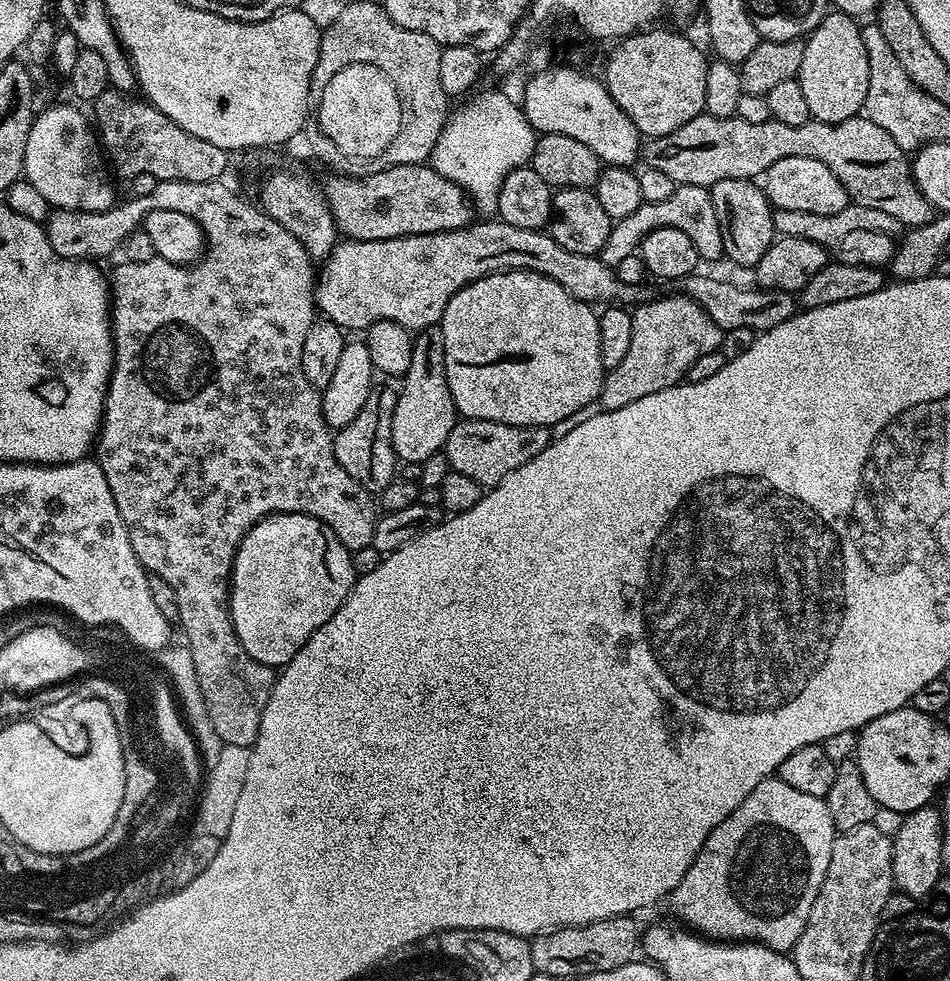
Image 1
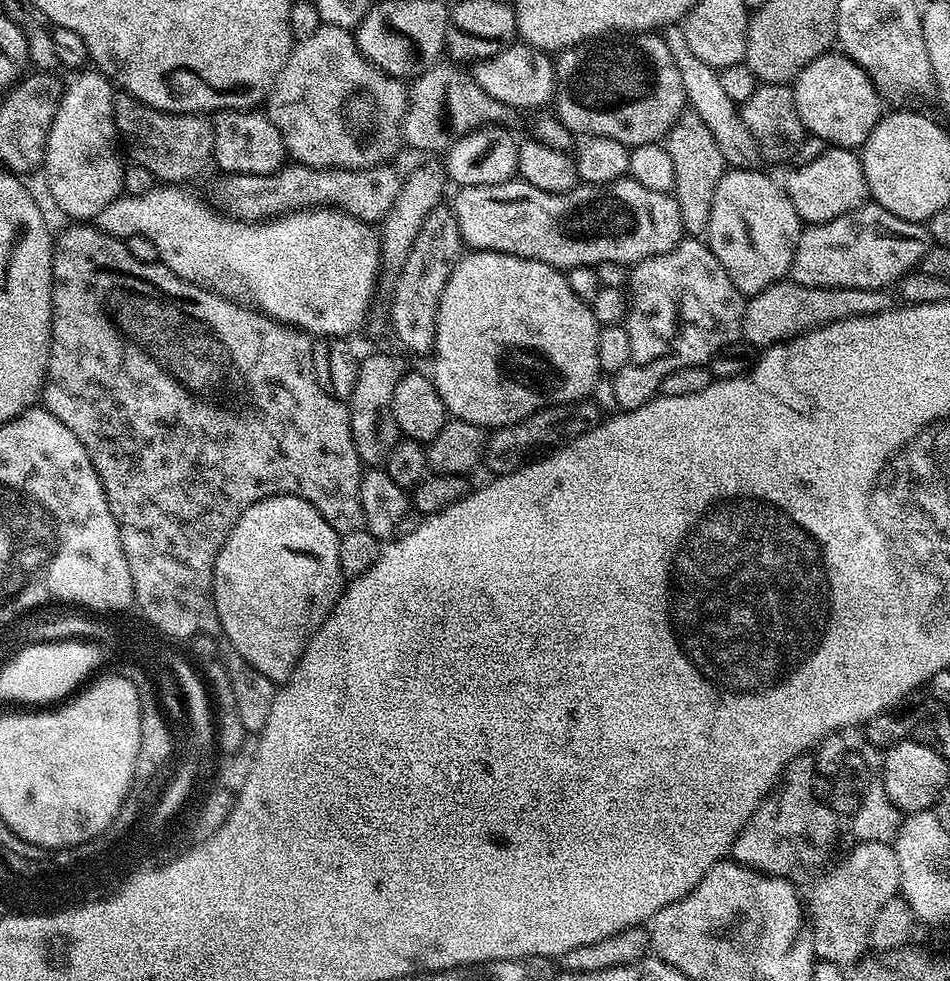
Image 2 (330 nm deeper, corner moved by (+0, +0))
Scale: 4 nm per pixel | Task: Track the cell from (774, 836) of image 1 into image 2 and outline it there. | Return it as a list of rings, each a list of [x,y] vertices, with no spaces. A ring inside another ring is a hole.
[[[805,754],[791,760],[786,770],[782,770],[776,787],[768,793],[758,810],[754,810],[746,826],[742,826],[732,847],[731,859],[746,868],[763,872],[765,876],[781,876],[793,882],[819,877],[836,844],[838,817],[812,792],[817,774],[815,755]]]

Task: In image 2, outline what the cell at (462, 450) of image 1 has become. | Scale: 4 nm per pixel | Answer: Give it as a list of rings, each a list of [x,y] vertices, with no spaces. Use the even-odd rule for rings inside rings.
[[[591,398],[577,400],[574,404],[552,404],[548,408],[539,408],[534,414],[518,422],[495,429],[485,439],[483,467],[488,467],[493,477],[510,474],[545,454],[551,454],[558,448],[566,447],[582,434],[597,428],[601,419],[600,407]]]

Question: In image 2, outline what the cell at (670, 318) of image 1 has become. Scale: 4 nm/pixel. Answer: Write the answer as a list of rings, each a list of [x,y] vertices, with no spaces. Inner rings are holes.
[[[684,238],[666,254],[641,260],[630,272],[630,299],[626,327],[630,334],[630,358],[626,366],[614,374],[614,398],[617,409],[627,410],[642,406],[653,399],[662,386],[662,378],[682,366],[708,364],[718,350],[737,343],[742,336],[742,314],[745,297],[730,282],[730,274],[722,270],[722,262],[714,258],[707,243],[700,238]]]

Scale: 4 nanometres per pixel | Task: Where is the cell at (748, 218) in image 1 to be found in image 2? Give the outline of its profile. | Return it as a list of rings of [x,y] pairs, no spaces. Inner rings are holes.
[[[750,168],[725,171],[724,177],[718,182],[718,190],[714,190],[714,206],[710,206],[710,222],[706,233],[708,249],[714,258],[718,258],[718,262],[722,262],[722,270],[730,274],[730,282],[734,282],[734,286],[745,298],[758,295],[791,273],[794,250],[802,231],[802,221],[787,191],[760,171]]]

